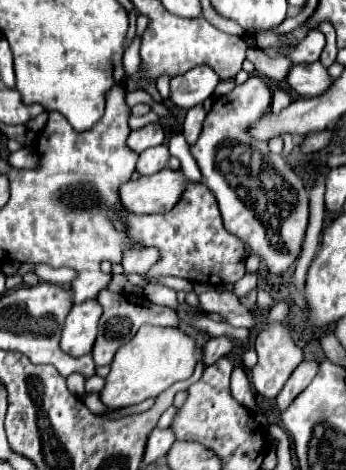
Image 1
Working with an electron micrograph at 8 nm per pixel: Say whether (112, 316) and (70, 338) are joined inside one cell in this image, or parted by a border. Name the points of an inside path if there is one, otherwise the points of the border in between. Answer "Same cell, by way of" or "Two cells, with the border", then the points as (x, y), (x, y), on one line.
Two cells, with the border (91, 354), (93, 345), (95, 344), (95, 339), (98, 335), (99, 319), (102, 315), (102, 307), (101, 304), (97, 301), (97, 298)

